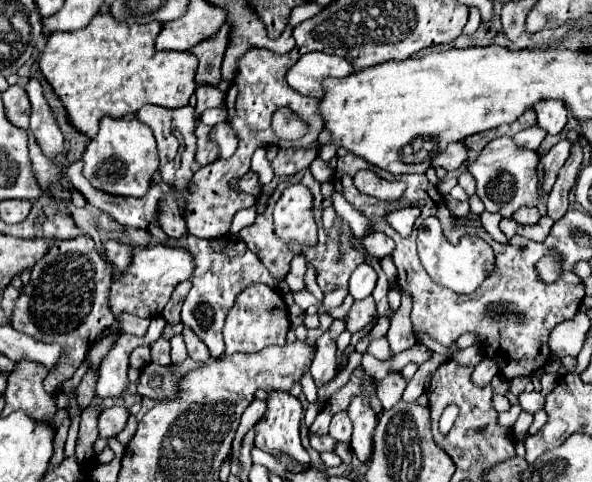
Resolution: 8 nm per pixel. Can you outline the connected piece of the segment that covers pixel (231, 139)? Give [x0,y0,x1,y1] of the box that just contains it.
[209,122,237,158]

